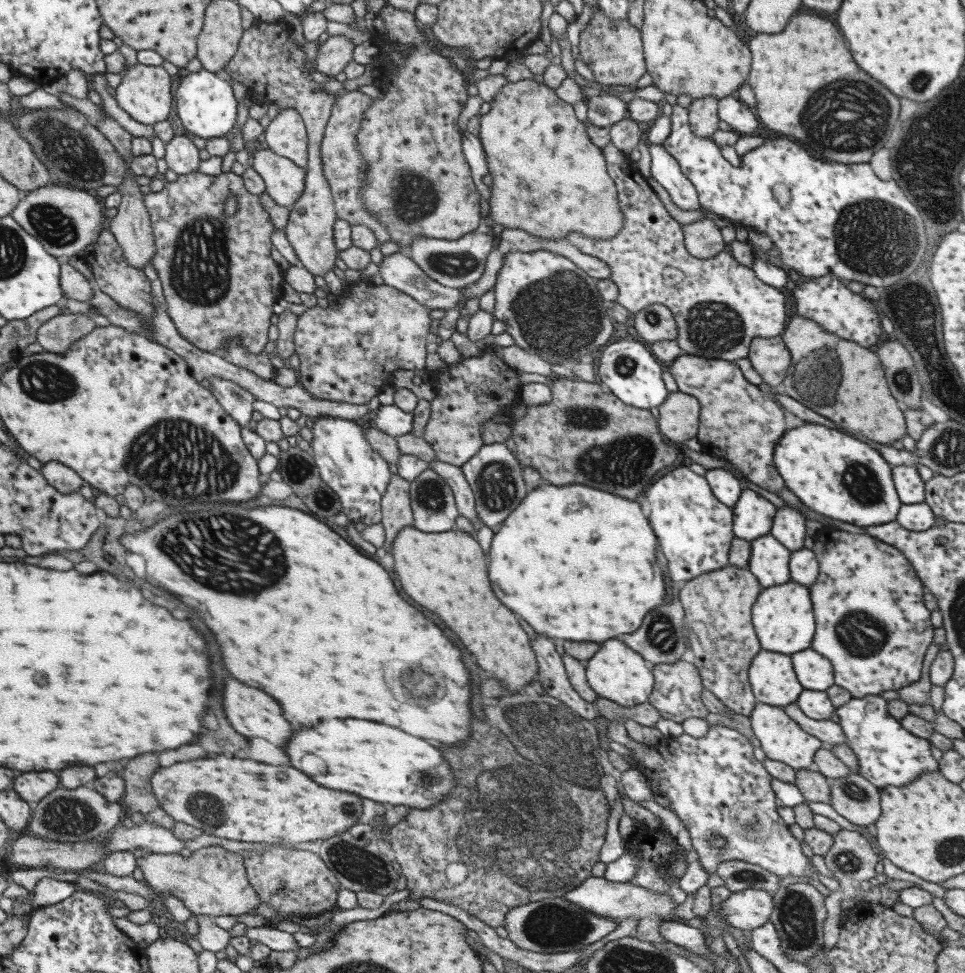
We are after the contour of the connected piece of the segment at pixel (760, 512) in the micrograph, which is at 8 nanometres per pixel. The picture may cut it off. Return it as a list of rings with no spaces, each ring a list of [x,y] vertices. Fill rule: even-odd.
[[[744,489],[732,506],[731,532],[740,540],[753,541],[769,534],[776,507],[753,490]]]

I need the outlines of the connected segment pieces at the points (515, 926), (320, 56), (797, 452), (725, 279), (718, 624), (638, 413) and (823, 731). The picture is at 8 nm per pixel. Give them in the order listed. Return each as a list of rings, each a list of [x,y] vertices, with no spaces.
[[[562,896],[543,897],[541,900],[529,904],[517,905],[510,908],[504,914],[503,928],[506,937],[521,950],[529,952],[569,952],[569,950],[581,950],[592,942],[597,942],[612,930],[615,930],[617,922],[604,916],[597,916],[587,912],[585,908],[573,904]]]
[[[345,36],[327,37],[327,40],[317,48],[315,72],[329,78],[335,77],[352,60],[351,53],[353,49],[353,44]]]
[[[800,425],[784,432],[773,451],[773,464],[784,482],[802,504],[823,517],[865,528],[895,521],[900,507],[898,494],[892,481],[892,467],[879,455],[879,451],[867,442],[859,442],[843,432],[819,426]]]
[[[607,143],[600,151],[604,156],[607,175],[611,178],[611,181],[613,181],[615,186],[617,204],[623,217],[621,228],[608,239],[589,239],[586,238],[586,236],[577,233],[567,234],[566,239],[569,241],[569,244],[578,248],[583,254],[602,260],[610,268],[609,279],[613,281],[613,284],[615,284],[618,290],[618,295],[615,300],[617,305],[621,305],[631,313],[639,312],[644,306],[649,306],[650,304],[662,304],[663,306],[666,306],[671,311],[673,320],[677,323],[678,335],[676,336],[675,341],[678,344],[678,347],[687,354],[706,359],[728,360],[733,363],[735,359],[746,358],[748,355],[749,343],[753,338],[771,338],[783,332],[785,326],[785,296],[778,288],[773,288],[772,286],[761,282],[757,276],[755,276],[752,267],[748,268],[737,263],[731,256],[731,253],[721,251],[715,256],[706,259],[696,259],[689,256],[689,253],[686,251],[683,244],[683,233],[680,229],[680,224],[665,211],[663,204],[659,201],[659,198],[655,193],[653,193],[653,190],[651,190],[644,179],[639,177],[639,173],[635,168],[635,163],[631,162],[626,155],[620,150],[617,150],[611,143]]]
[[[728,564],[698,575],[679,590],[679,602],[685,610],[683,626],[689,632],[686,648],[695,656],[692,663],[701,677],[702,688],[712,692],[730,712],[747,716],[756,703],[748,681],[748,668],[753,656],[761,651],[749,620],[751,606],[761,590],[753,575],[747,568]]]
[[[551,378],[551,400],[547,404],[525,407],[525,414],[508,425],[508,435],[515,444],[514,456],[524,467],[531,467],[541,475],[543,482],[551,485],[589,484],[615,496],[633,500],[653,474],[669,466],[681,454],[677,446],[667,444],[658,431],[656,419],[648,409],[623,404],[614,394],[603,392],[599,382],[587,383],[574,378]]]
[[[796,702],[787,704],[782,707],[785,714],[793,719],[806,733],[820,740],[827,747],[833,744],[844,744],[845,735],[842,728],[831,719],[827,720],[813,720],[805,716],[798,707]]]

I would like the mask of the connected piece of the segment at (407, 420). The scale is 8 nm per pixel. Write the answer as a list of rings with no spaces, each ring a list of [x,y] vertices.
[[[393,403],[378,405],[378,409],[369,418],[371,425],[377,430],[392,437],[403,436],[411,430],[413,415],[403,412]]]

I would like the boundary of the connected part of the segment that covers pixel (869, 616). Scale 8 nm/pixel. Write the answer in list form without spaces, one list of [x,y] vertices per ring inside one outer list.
[[[821,528],[813,539],[811,552],[818,563],[818,575],[808,588],[815,628],[809,648],[829,660],[834,684],[857,698],[879,695],[885,690],[899,690],[917,682],[923,657],[933,640],[934,628],[930,623],[930,611],[922,601],[925,589],[917,580],[914,568],[897,548],[865,534]]]

